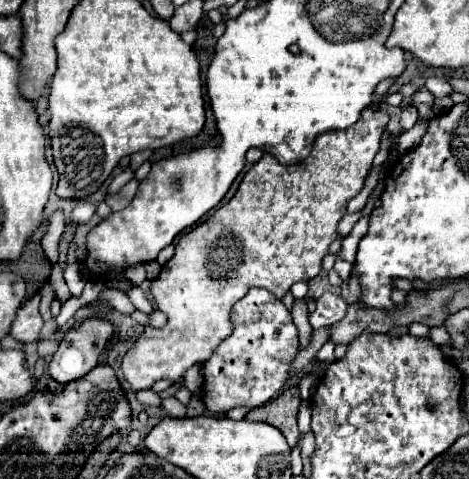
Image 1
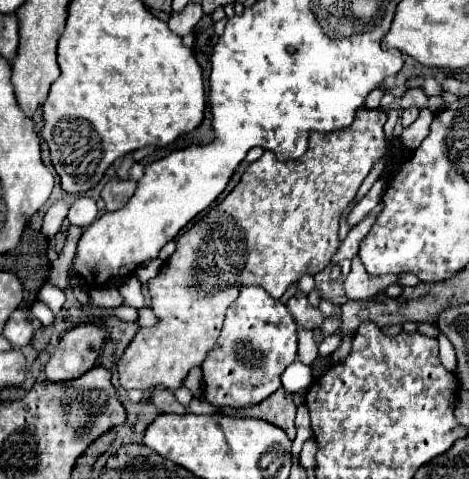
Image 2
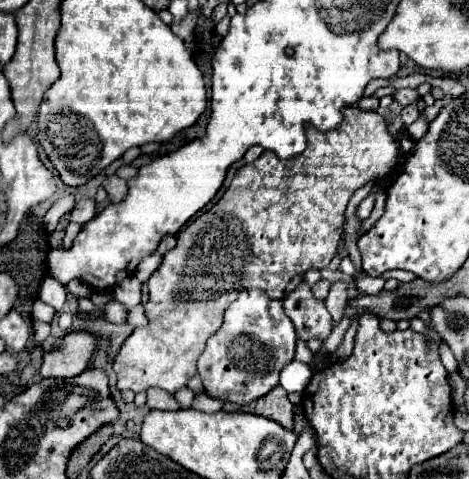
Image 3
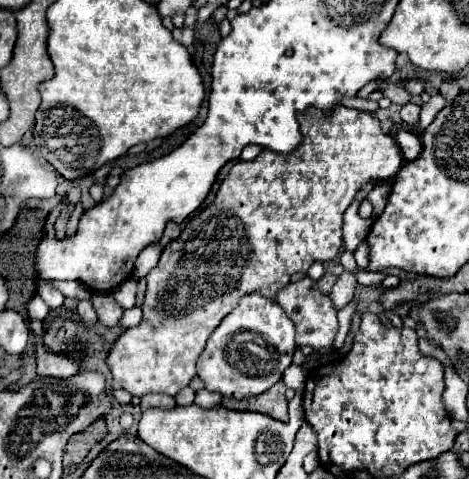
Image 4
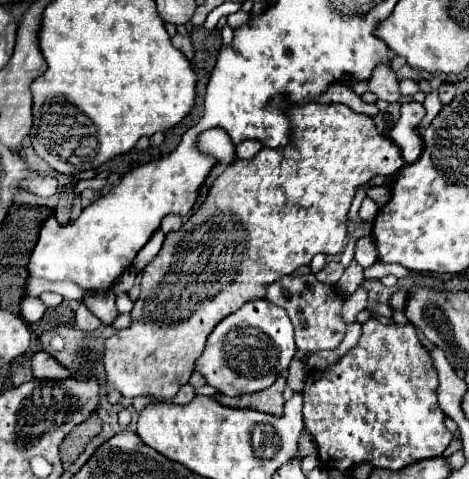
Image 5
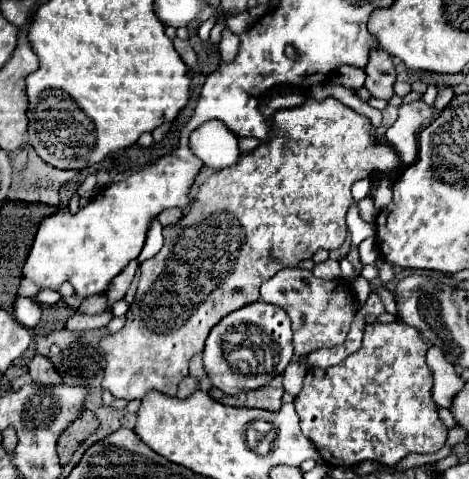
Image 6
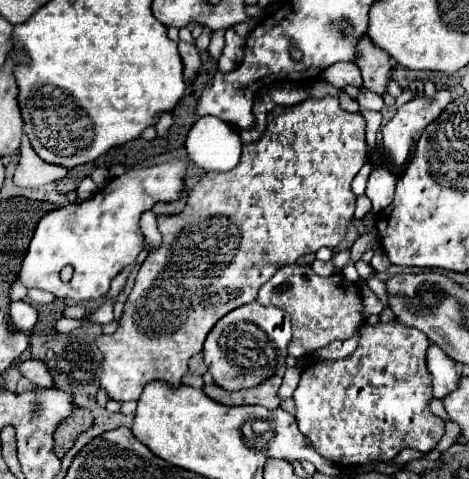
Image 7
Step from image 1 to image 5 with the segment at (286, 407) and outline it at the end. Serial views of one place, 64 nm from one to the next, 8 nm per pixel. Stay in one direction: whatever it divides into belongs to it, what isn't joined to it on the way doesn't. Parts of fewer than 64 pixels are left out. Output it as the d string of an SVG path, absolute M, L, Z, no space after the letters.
M278 376L276 382L266 388L264 392L256 392L256 394L244 394L244 396L236 396L236 398L228 398L224 394L216 394L214 398L230 408L254 408L260 412L270 412L270 414L282 414L284 408L284 398L282 392L286 388L286 376Z

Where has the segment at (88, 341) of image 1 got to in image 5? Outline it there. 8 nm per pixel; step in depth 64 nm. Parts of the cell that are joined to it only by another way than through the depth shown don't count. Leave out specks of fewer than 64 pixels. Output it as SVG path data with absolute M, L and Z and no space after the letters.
M36 352L32 358L32 374L38 380L64 380L70 376L70 372L60 366L50 354Z

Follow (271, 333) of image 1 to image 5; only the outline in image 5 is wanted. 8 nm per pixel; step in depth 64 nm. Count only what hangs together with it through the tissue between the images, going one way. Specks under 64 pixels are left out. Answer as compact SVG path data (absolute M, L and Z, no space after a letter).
M260 298L260 300L252 300L252 302L244 304L242 308L238 308L230 316L226 316L212 330L212 334L208 336L208 342L206 342L206 348L204 348L202 356L196 360L196 370L200 374L204 374L206 382L210 386L214 386L218 392L222 392L226 396L240 396L240 394L260 392L260 390L272 386L274 380L282 372L288 370L288 364L290 364L294 354L296 354L294 328L292 328L292 322L290 322L288 314L284 312L284 308L274 306L274 304L266 302L264 298Z

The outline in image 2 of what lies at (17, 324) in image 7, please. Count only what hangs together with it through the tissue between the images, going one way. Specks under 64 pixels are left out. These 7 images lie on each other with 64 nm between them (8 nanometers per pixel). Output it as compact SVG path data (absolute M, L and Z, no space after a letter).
M36 302L36 304L32 306L32 312L34 312L34 316L36 316L44 326L50 326L50 324L54 322L54 314L52 314L52 310L50 310L44 302Z

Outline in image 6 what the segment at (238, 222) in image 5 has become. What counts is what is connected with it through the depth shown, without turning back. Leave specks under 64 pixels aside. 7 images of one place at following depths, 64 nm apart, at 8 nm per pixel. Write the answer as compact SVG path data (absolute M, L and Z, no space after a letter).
M308 98L302 106L280 109L272 116L272 132L270 138L264 140L258 148L244 152L238 160L238 164L234 164L228 170L220 170L214 172L200 188L198 188L198 196L196 200L188 206L188 212L180 218L178 224L174 226L164 226L164 248L154 256L148 258L140 264L140 280L138 280L138 290L134 296L134 302L130 304L128 312L126 312L126 324L120 332L106 336L100 340L100 348L104 350L104 358L106 358L106 368L104 368L104 380L102 380L102 388L110 390L114 398L124 398L124 400L136 400L142 398L148 390L156 388L162 390L164 394L176 396L178 384L184 376L188 376L188 362L194 354L202 352L206 336L210 334L210 330L214 328L214 324L218 324L224 316L228 316L230 312L234 312L240 306L246 306L248 302L256 302L258 300L258 290L262 286L262 282L270 280L278 270L288 268L288 266L296 266L300 260L312 258L316 254L316 250L324 248L324 250L336 250L340 248L340 244L346 238L346 212L352 206L354 198L350 194L350 186L364 178L370 176L372 172L392 172L400 160L396 156L396 152L392 152L392 148L388 148L388 144L378 144L370 138L370 120L358 112L354 112L352 108L344 106L342 102L338 102L336 98L326 98L322 102Z

